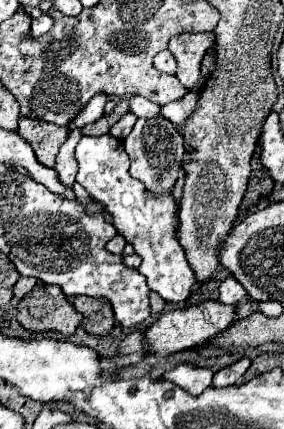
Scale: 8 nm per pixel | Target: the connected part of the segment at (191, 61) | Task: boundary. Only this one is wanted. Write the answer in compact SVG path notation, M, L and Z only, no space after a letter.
M182 33L170 39L168 49L178 61L176 77L186 89L198 89L200 85L200 61L204 53L214 45L214 33Z

